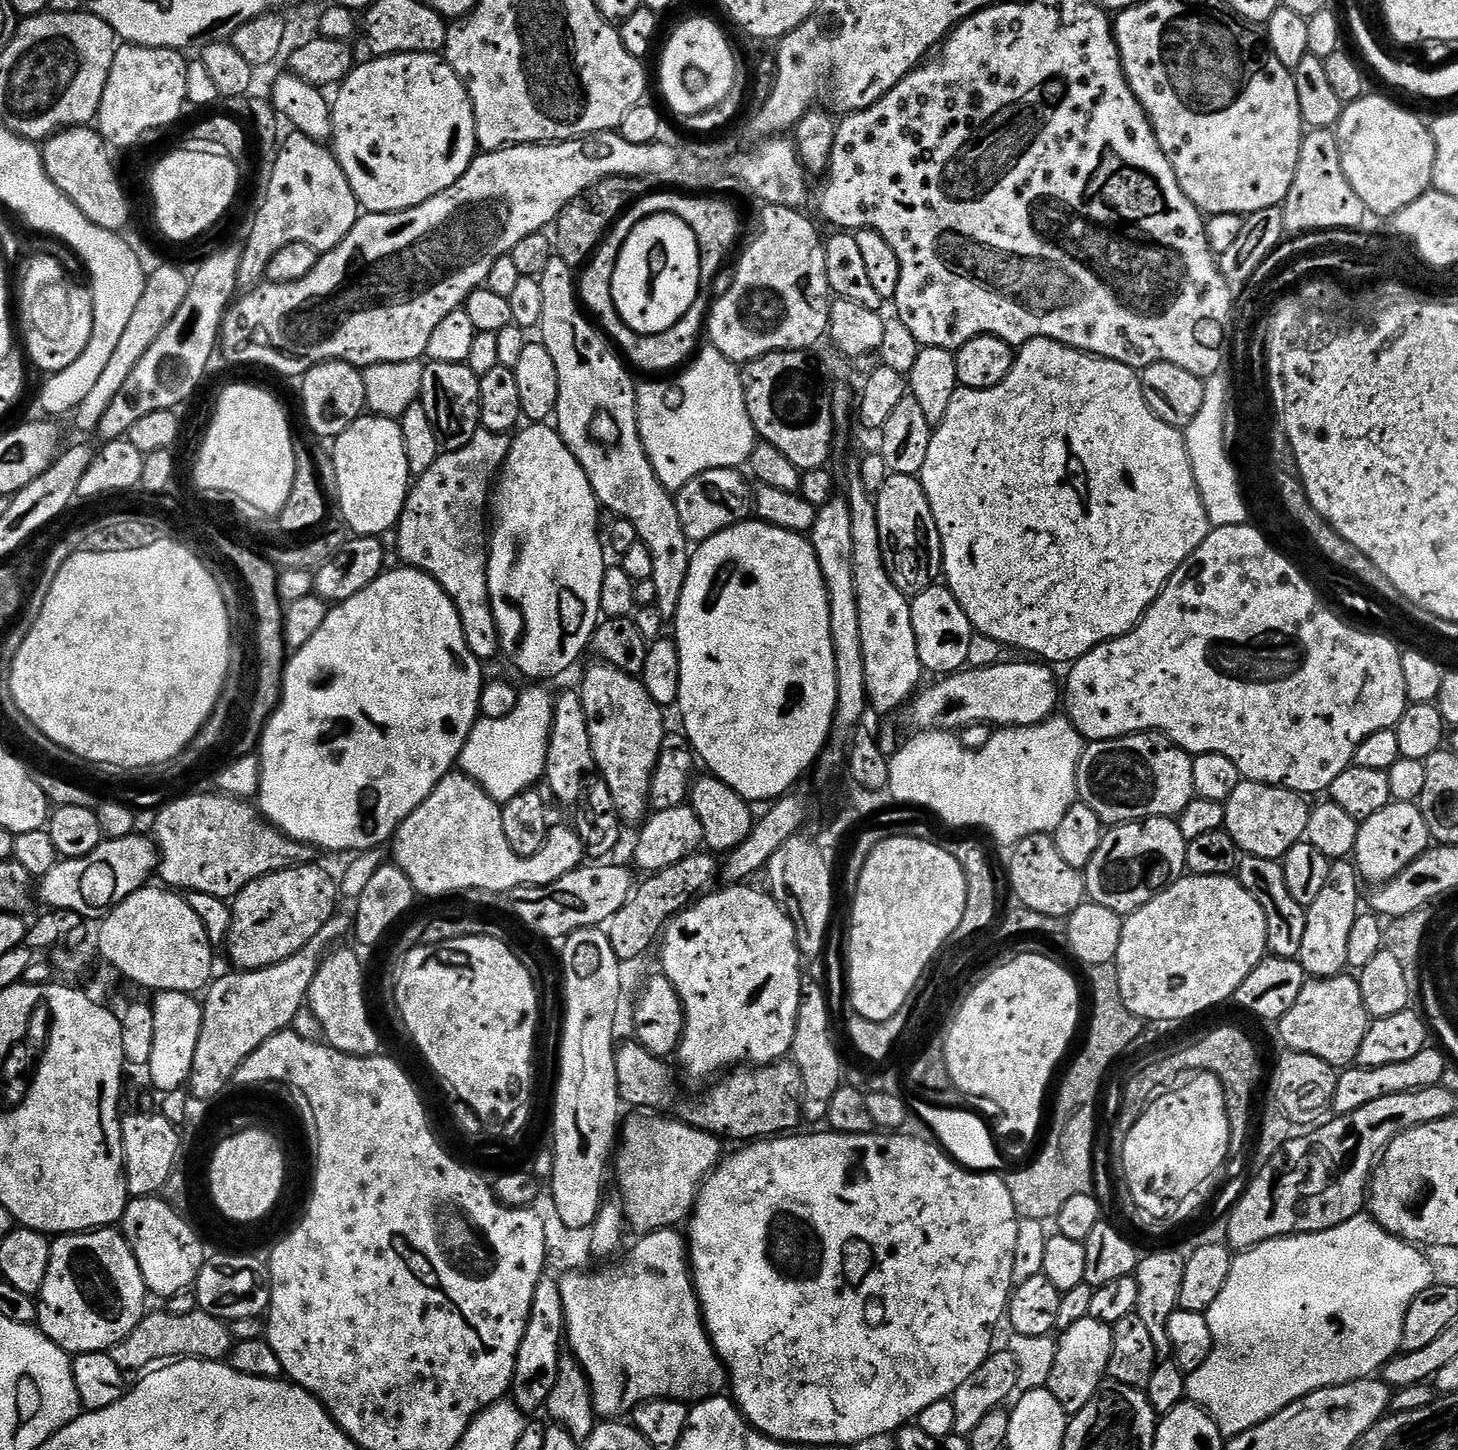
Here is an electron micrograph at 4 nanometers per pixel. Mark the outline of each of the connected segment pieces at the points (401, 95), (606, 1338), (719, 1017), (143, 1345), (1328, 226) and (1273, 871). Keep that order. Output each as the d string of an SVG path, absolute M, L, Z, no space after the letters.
M403 52L397 56L368 58L365 64L357 63L353 67L348 77L335 89L335 92L336 100L334 96L331 101L332 139L330 147L336 153L336 161L340 164L340 169L346 174L346 178L356 195L356 201L360 203L360 207L365 213L410 210L414 206L434 198L434 194L442 194L442 190L454 186L454 182L458 182L458 178L462 178L462 174L466 174L466 170L478 155L474 110L468 97L468 91L458 78L458 74L454 74L454 70L448 65L448 61L444 59L443 55L434 52Z
M676 1228L645 1232L624 1260L613 1268L601 1272L565 1272L559 1277L566 1314L566 1344L572 1347L569 1348L571 1355L586 1374L597 1417L623 1417L620 1416L623 1412L624 1415L631 1413L647 1400L709 1400L729 1387L728 1370L704 1328L696 1287L692 1284L688 1246L685 1237L678 1233Z
M724 886L721 887L721 892L709 891L707 894L701 895L699 899L688 905L682 912L676 913L675 916L669 920L668 925L664 927L662 939L658 944L658 952L660 948L660 964L662 967L662 975L664 975L669 982L674 986L674 990L678 990L678 998L684 1007L684 1032L680 1035L680 1046L678 1049L678 1057L680 1056L680 1064L684 1067L684 1072L692 1080L708 1080L719 1077L721 1074L727 1073L729 1070L735 1069L737 1066L759 1066L761 1064L774 1064L777 1060L783 1060L791 1053L792 1043L794 1042L794 1026L798 1018L798 1006L800 1005L800 986L802 983L802 975L800 976L800 963L802 957L800 955L800 947L796 945L796 931L794 930L794 922L790 917L776 905L776 901L772 899L767 891L761 890L759 892L756 888L748 888L749 886Z
M167 1310L149 1311L138 1322L138 1326L134 1326L134 1330L130 1330L126 1338L122 1338L122 1342L111 1348L110 1355L114 1362L118 1362L118 1366L125 1370L148 1370L161 1362L172 1362L177 1358L220 1362L232 1351L233 1343L227 1323L217 1320L209 1312L197 1310L190 1314L174 1314Z
M1313 128L1305 131L1304 141L1298 154L1298 170L1294 174L1294 186L1285 198L1282 222L1285 233L1335 232L1337 230L1356 230L1366 217L1362 198L1354 194L1354 186L1342 170L1342 158L1338 154L1338 138L1330 128Z
M1257 856L1239 857L1234 873L1240 885L1262 906L1262 914L1266 914L1268 927L1268 950L1271 955L1280 956L1283 960L1299 957L1302 950L1302 934L1306 934L1306 910L1286 890L1286 874L1283 863L1270 858Z

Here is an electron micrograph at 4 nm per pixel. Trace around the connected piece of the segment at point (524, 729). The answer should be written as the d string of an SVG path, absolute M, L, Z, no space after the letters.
M528 686L532 688L523 689L518 698L518 706L514 706L514 710L510 710L510 714L506 714L506 718L490 718L489 720L477 719L475 726L470 730L470 738L466 738L466 746L462 750L458 761L459 771L465 776L469 776L474 782L478 782L478 786L482 786L482 790L486 790L486 794L490 794L490 798L494 798L497 802L503 802L510 798L518 798L518 794L535 789L537 784L542 780L544 767L546 766L546 758L548 757L548 743L550 742L550 734L552 733L552 719L554 718L554 696L548 693L544 686Z

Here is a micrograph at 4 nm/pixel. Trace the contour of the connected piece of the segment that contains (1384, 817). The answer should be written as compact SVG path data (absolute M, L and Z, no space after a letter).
M1387 804L1378 814L1370 814L1370 818L1359 821L1360 829L1356 839L1354 863L1359 879L1369 885L1379 886L1392 880L1410 862L1414 862L1419 856L1427 852L1430 841L1424 836L1426 818L1422 818L1419 807L1416 804Z

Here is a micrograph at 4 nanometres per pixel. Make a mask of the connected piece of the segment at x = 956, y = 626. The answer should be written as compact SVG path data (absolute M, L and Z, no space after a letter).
M933 586L911 597L914 638L918 642L920 667L925 673L951 674L961 671L969 663L974 629L970 618L962 610L958 598L947 586Z

